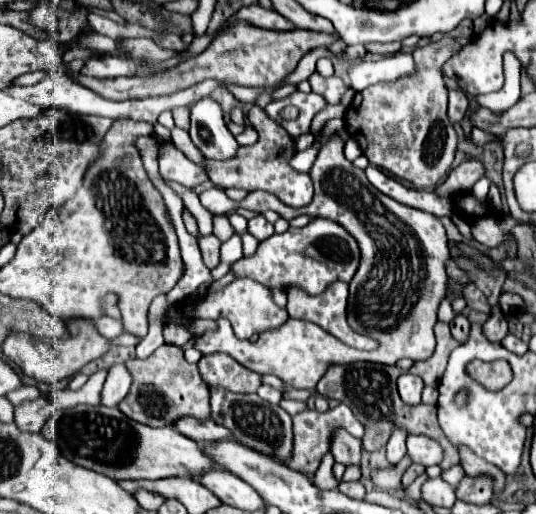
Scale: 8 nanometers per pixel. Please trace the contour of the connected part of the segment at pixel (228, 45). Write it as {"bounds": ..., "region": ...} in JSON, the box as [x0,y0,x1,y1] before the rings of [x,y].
{"bounds":[77,22,341,100],"region":[[[237,22],[229,30],[219,34],[205,52],[185,62],[179,62],[177,66],[173,66],[171,70],[165,70],[163,74],[157,72],[153,76],[131,76],[131,78],[113,78],[113,80],[95,80],[95,78],[77,74],[77,80],[107,100],[129,100],[129,98],[173,94],[177,90],[189,88],[207,78],[215,78],[227,84],[237,84],[237,86],[277,88],[283,82],[283,78],[295,70],[297,62],[307,52],[311,52],[317,46],[331,46],[337,40],[341,40],[337,32],[313,32],[313,30],[301,30],[301,28],[295,28],[291,32],[275,32],[275,30],[255,28],[247,22]]]}

